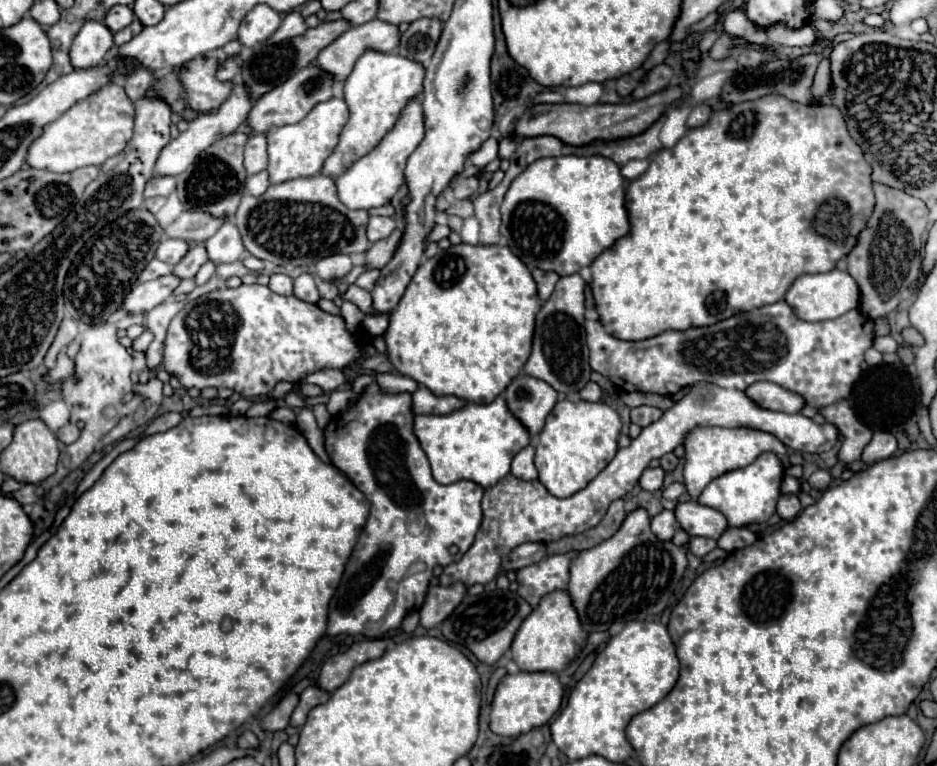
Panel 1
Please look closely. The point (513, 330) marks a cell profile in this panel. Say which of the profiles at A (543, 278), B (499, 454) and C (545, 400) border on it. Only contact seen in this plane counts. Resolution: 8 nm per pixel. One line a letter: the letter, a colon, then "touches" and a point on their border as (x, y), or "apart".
A: touches (536, 285)
B: touches (483, 403)
C: touches (511, 381)

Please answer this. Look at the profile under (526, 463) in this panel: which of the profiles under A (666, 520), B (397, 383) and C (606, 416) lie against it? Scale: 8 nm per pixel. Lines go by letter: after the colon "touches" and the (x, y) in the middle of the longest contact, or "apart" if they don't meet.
A: apart
B: apart
C: touches (533, 461)

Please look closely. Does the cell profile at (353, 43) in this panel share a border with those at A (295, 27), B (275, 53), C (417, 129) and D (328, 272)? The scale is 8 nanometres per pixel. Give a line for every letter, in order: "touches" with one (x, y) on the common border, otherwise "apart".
A: apart
B: touches (330, 43)
C: apart
D: apart

